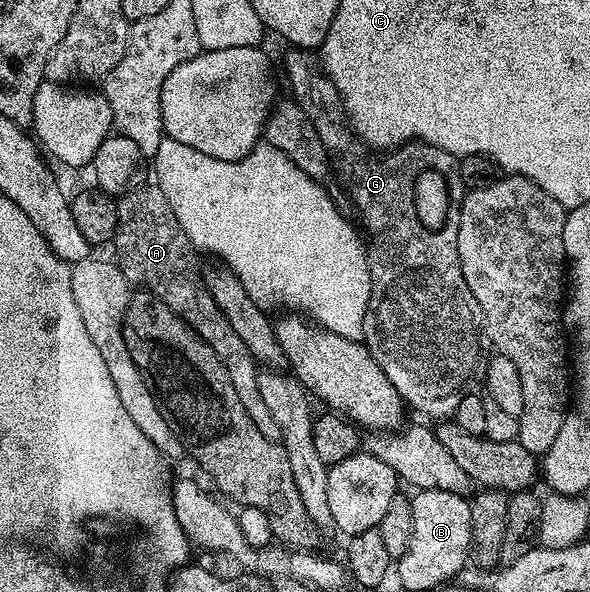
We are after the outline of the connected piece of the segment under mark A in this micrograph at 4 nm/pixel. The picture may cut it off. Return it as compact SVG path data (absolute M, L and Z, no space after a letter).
M155 183L140 184L132 191L121 196L116 204L118 225L114 236L116 243L115 262L129 284L157 295L179 319L188 322L200 340L210 345L214 353L226 365L226 373L230 373L230 381L234 381L234 390L242 397L242 405L246 405L246 413L250 413L250 421L258 425L262 437L279 440L278 421L266 409L262 397L258 393L258 364L248 351L248 346L234 333L230 321L214 305L214 297L204 284L202 263L199 263L198 252L186 237L182 225L178 225L178 217L174 217L174 209L166 201L162 189Z

